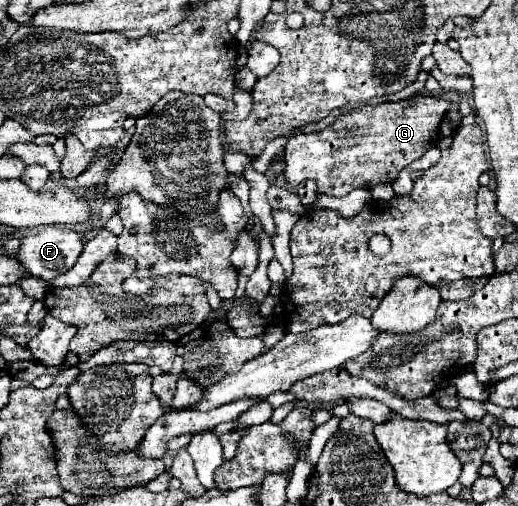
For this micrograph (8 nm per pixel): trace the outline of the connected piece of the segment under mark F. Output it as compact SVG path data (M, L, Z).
M50 225L22 239L18 259L22 259L22 265L28 267L34 277L50 281L74 267L82 249L84 239L80 233Z

